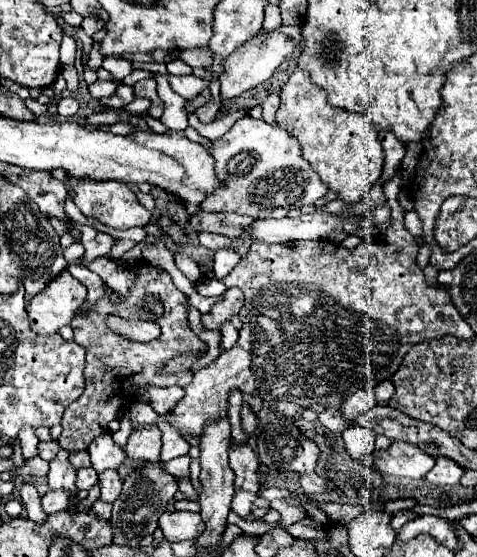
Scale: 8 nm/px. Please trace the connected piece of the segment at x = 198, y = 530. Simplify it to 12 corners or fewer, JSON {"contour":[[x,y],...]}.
{"contour":[[189,511],[163,513],[159,527],[167,541],[195,539],[203,519]]}

